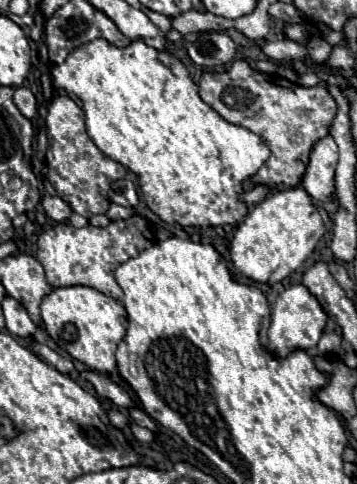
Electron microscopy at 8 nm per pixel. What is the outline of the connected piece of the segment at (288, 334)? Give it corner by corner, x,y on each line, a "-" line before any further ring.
302,284
292,286
292,290
284,290
272,306
272,322
268,328
268,350
278,358
286,358
294,350
314,348
324,332
326,318
328,316
320,308
318,300

